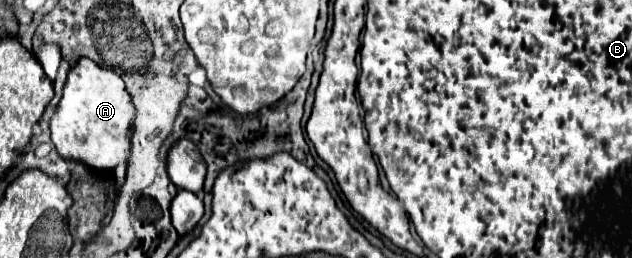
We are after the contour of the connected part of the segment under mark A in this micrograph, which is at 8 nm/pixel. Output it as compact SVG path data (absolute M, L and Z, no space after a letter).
M80 58L70 70L68 78L64 84L64 94L56 106L54 116L50 118L50 132L52 132L52 142L58 150L60 156L84 162L90 168L96 170L114 170L118 164L128 162L128 152L130 152L130 138L128 138L128 128L134 118L134 106L130 104L130 94L126 92L124 80L120 74L114 70L102 68L90 58Z

